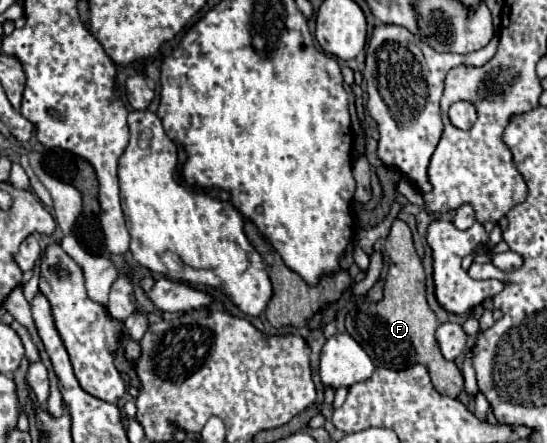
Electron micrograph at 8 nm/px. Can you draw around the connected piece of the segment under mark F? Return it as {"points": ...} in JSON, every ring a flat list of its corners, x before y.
{"points":[[395,219,385,243,385,251,391,261,389,273,385,277,385,297,375,305,365,301,359,303,355,309,355,321,345,321,347,331,351,337,355,337,355,341,359,341,359,345,363,345,363,349,367,349,367,355,377,367,401,371,411,365,423,365,431,375,433,387,441,395,455,399,463,391,463,373,455,361,447,361,441,355,439,343,435,339,437,317,425,297,425,269,413,247,413,237,407,223]]}

